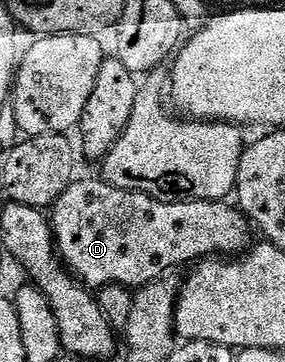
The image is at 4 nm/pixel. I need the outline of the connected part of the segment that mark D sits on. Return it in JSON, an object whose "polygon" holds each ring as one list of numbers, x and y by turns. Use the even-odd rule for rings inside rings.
{"polygon":[[75,179,68,190,60,194,52,209,57,253,66,268,90,290,99,290,109,284,137,290,161,281,169,268,178,268,186,263,189,265,199,258,237,258,252,247,251,221,233,203,221,200,177,200,175,204,169,204,148,194,120,190,106,183,105,179,97,179]]}

